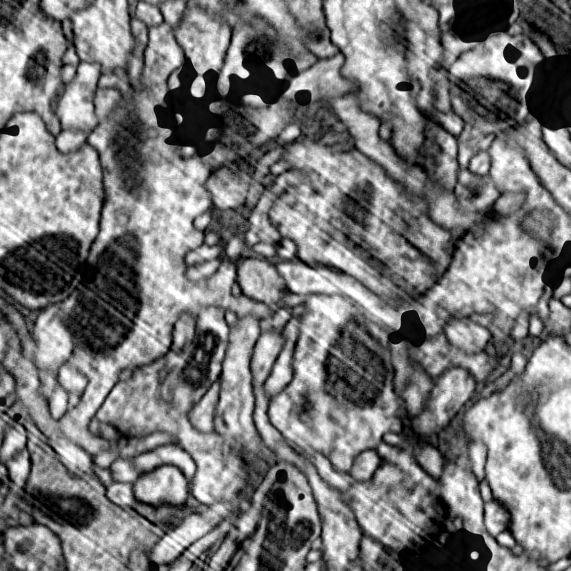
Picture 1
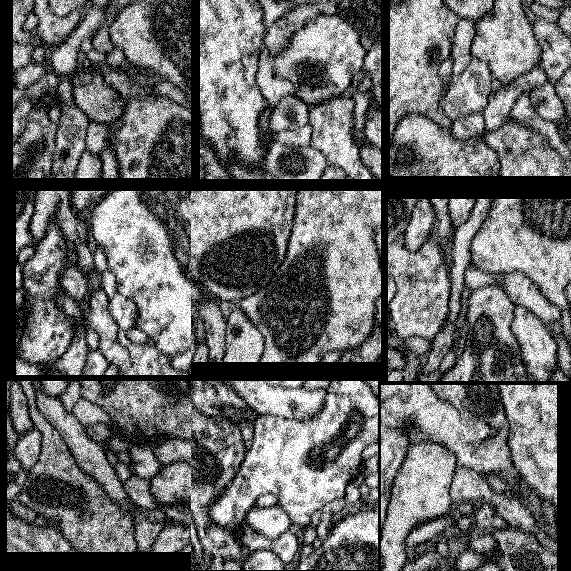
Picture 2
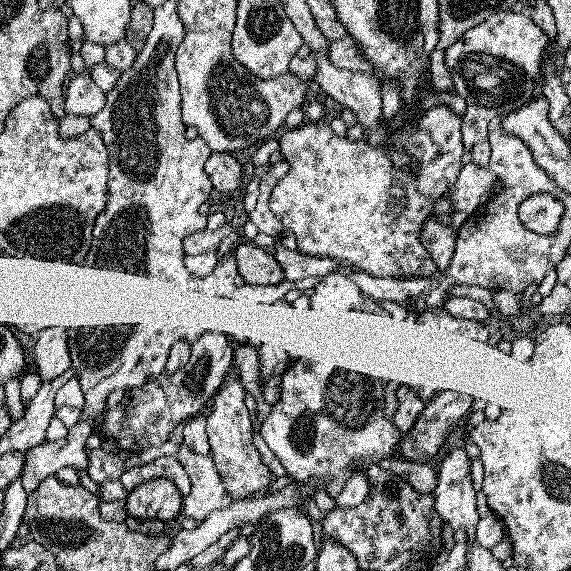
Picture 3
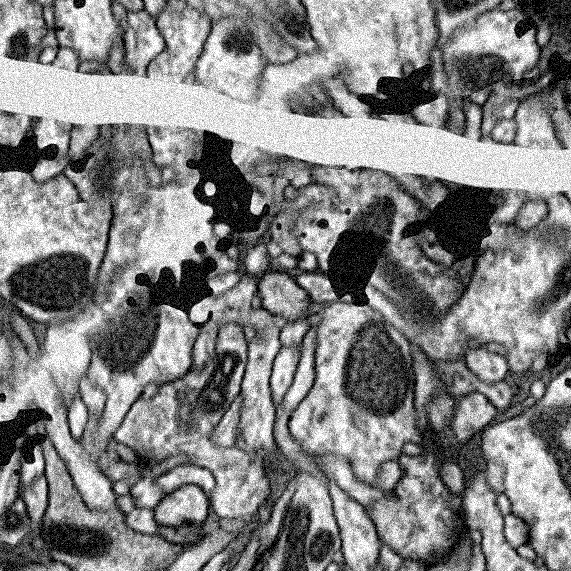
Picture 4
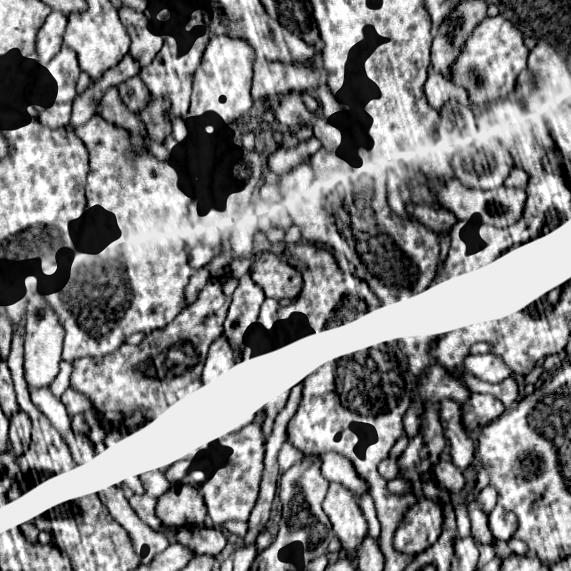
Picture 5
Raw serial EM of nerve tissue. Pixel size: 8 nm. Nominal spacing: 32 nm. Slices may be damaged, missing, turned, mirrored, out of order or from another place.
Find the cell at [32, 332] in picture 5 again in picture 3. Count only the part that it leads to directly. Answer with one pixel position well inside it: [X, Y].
[51, 361]

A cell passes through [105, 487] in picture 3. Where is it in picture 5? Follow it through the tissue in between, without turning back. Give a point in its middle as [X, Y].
[154, 480]

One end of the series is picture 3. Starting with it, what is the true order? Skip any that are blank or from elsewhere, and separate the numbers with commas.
3, 1, 4, 2, 5

